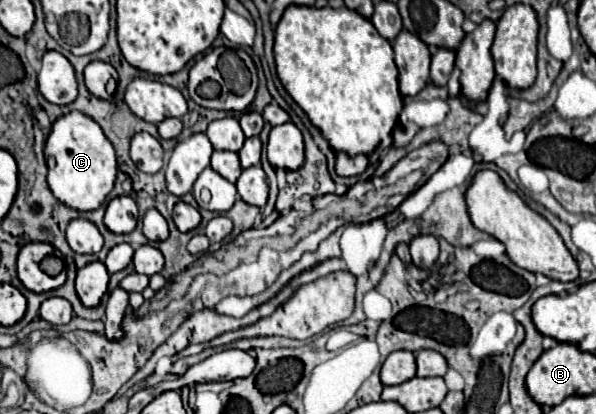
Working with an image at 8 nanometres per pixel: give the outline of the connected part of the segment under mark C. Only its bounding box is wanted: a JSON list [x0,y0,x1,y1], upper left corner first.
[45,113,117,211]

